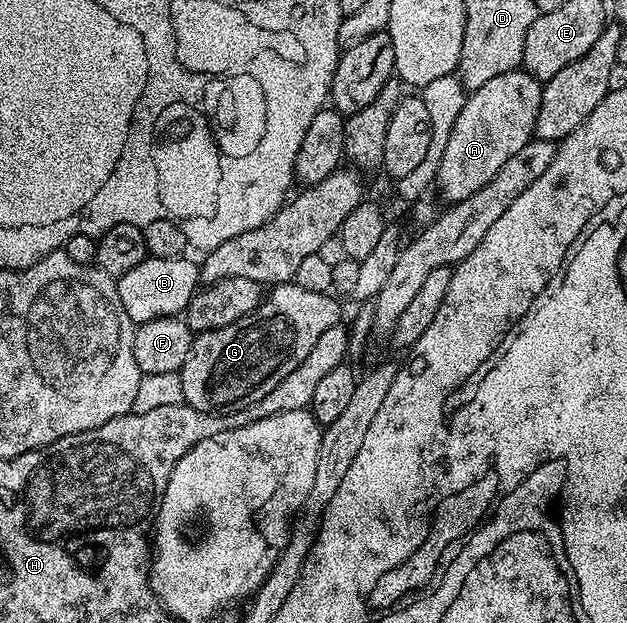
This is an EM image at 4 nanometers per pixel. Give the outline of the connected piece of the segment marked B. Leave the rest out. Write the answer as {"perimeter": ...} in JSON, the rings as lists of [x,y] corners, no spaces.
{"perimeter":[[[147,256],[143,262],[136,264],[132,272],[124,272],[121,278],[117,279],[118,291],[120,292],[120,304],[124,304],[124,312],[135,324],[141,324],[148,320],[157,318],[173,318],[181,315],[186,305],[192,300],[192,296],[200,286],[200,266],[197,261],[193,262],[190,256],[181,258],[152,258]]]}

